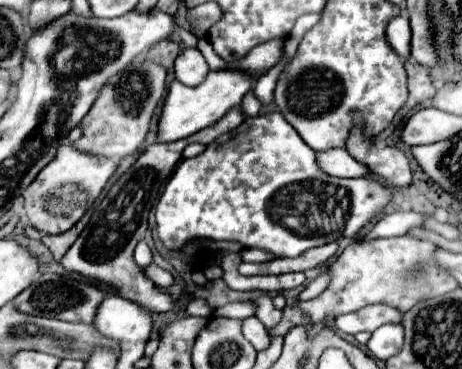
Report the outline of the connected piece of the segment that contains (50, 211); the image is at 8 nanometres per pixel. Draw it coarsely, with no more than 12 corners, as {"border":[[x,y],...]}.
{"border":[[62,144],[24,190],[30,224],[62,234],[118,160]]}

